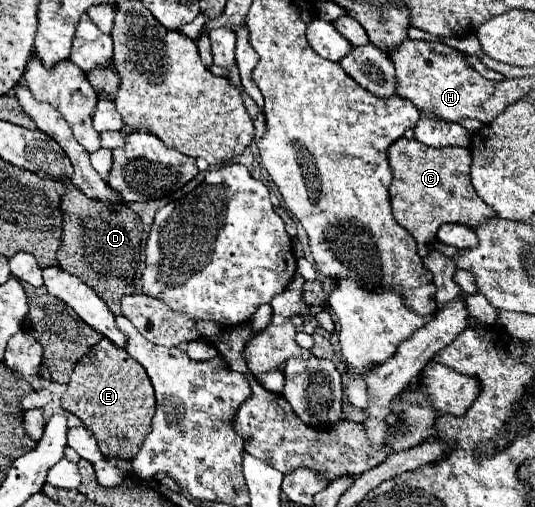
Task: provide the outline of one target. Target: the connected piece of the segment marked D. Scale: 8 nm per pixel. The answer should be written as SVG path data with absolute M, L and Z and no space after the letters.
M70 182L66 184L66 194L62 198L64 212L64 232L62 248L58 250L60 268L78 276L86 282L116 316L122 314L120 298L134 294L134 278L142 264L142 220L126 204L118 212L110 212L102 202L94 202L80 194Z

